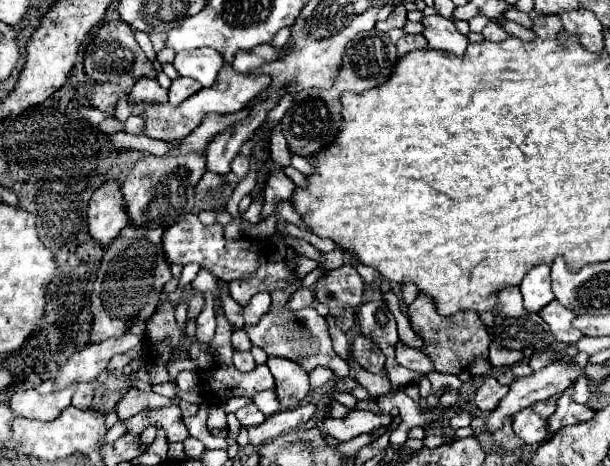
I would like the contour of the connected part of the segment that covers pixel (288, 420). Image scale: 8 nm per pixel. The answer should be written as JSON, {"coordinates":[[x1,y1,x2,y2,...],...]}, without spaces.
{"coordinates":[[301,404,293,410,281,410,273,416,269,416,261,426,257,428,249,428,249,442,251,444,261,444,261,442,269,442,277,436,281,436,287,430,299,428,301,424,307,424,313,416,315,416,317,406,315,404]]}

